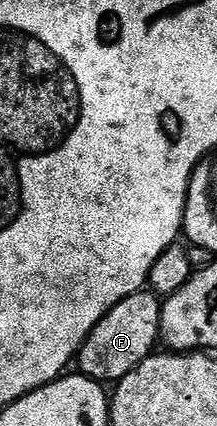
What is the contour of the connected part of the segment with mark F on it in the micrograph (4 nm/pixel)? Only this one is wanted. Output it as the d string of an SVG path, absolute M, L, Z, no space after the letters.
M148 289L131 293L131 297L119 301L119 305L115 305L115 309L111 309L111 313L107 313L103 321L99 321L99 325L95 325L95 329L91 329L91 333L85 338L79 352L80 374L98 381L116 381L131 373L131 369L138 367L148 355L154 354L156 347L153 346L158 346L161 338L161 304L162 300Z

